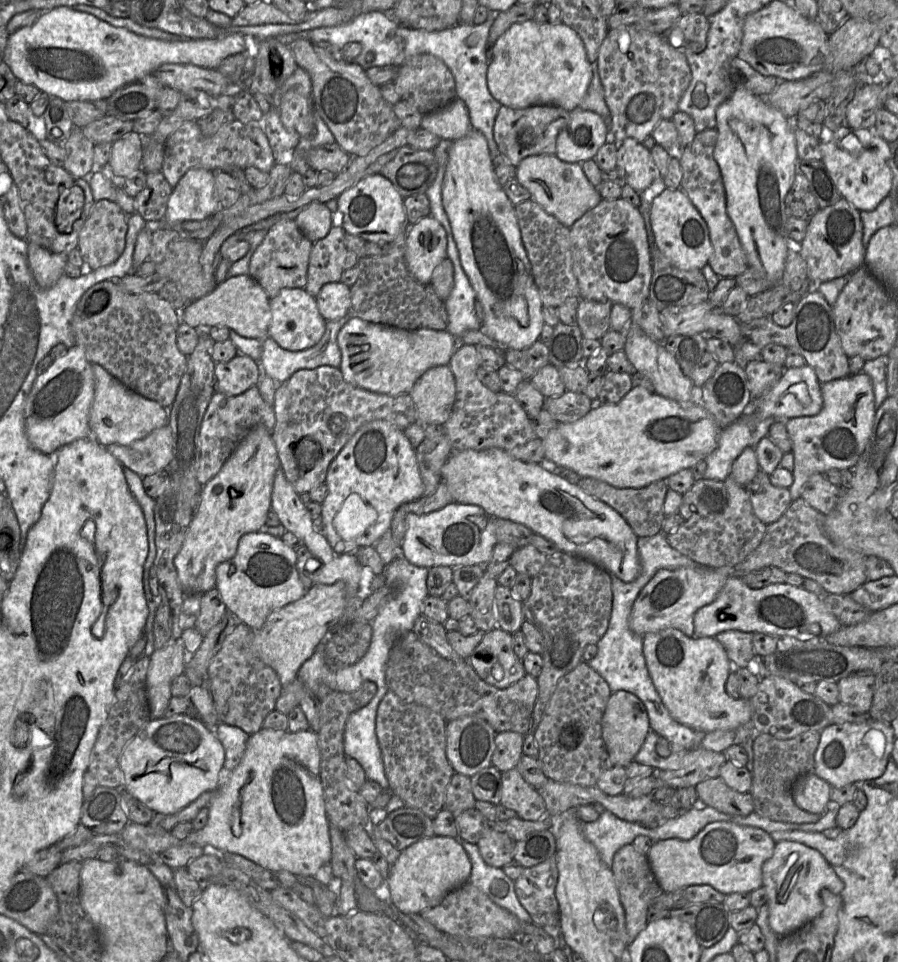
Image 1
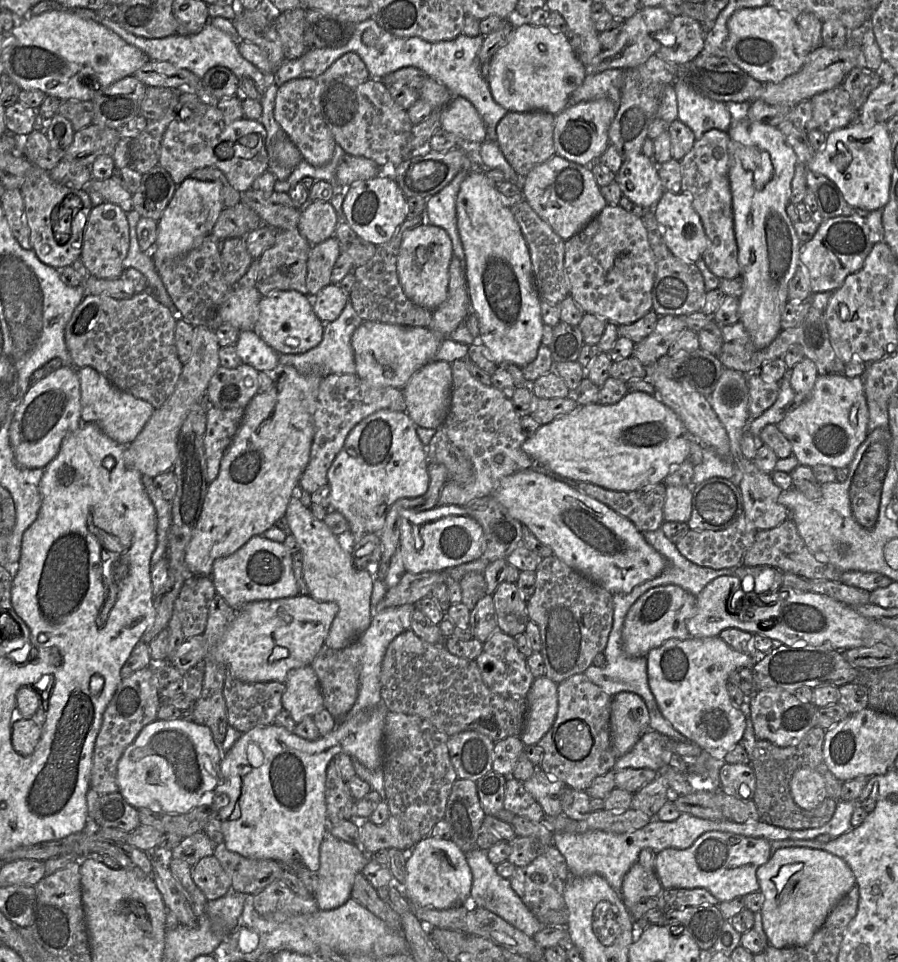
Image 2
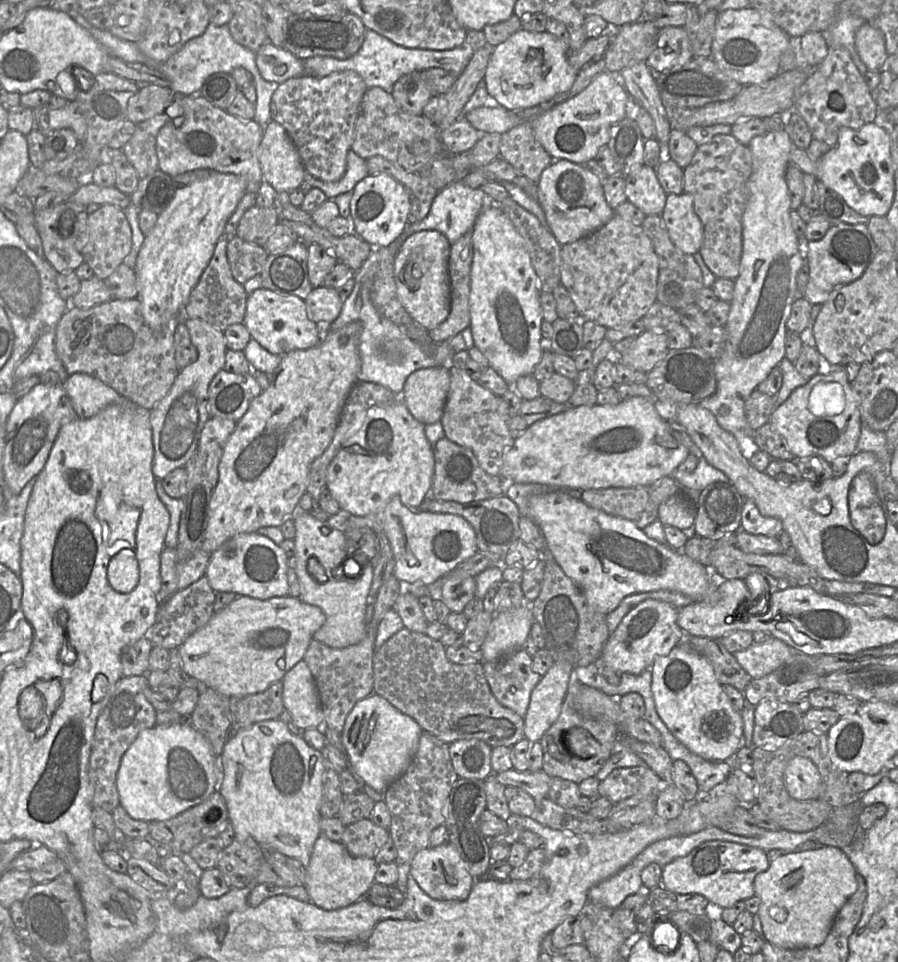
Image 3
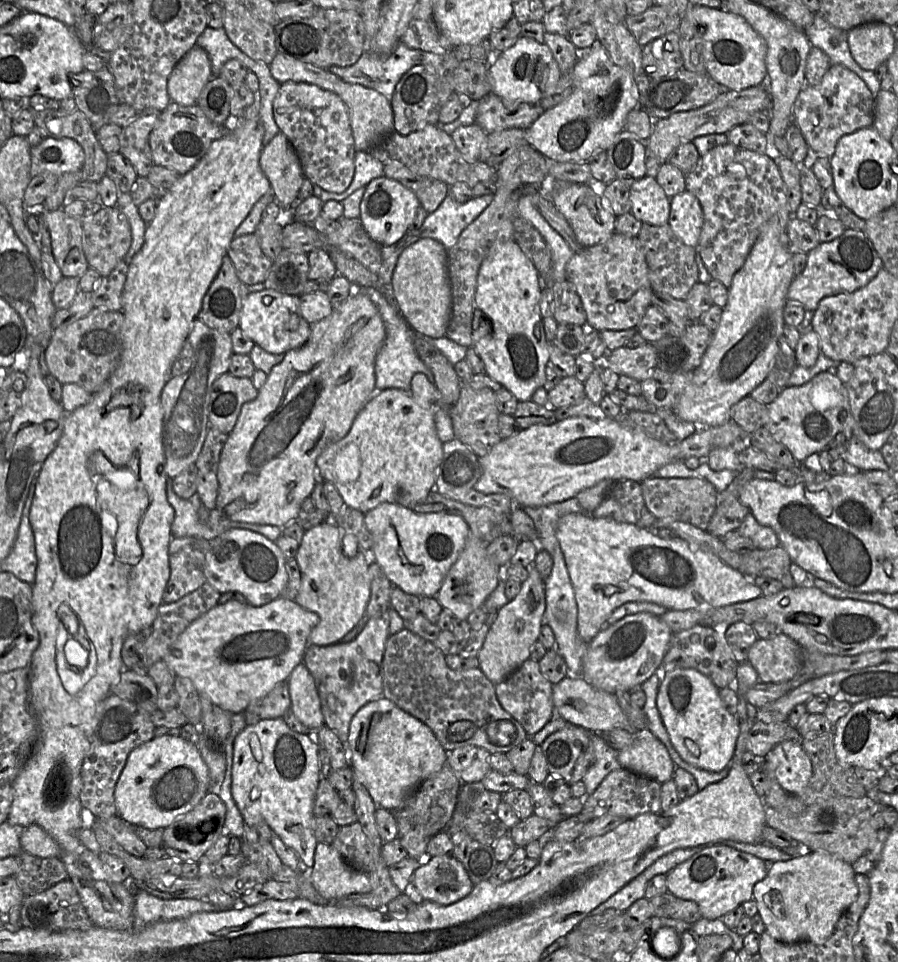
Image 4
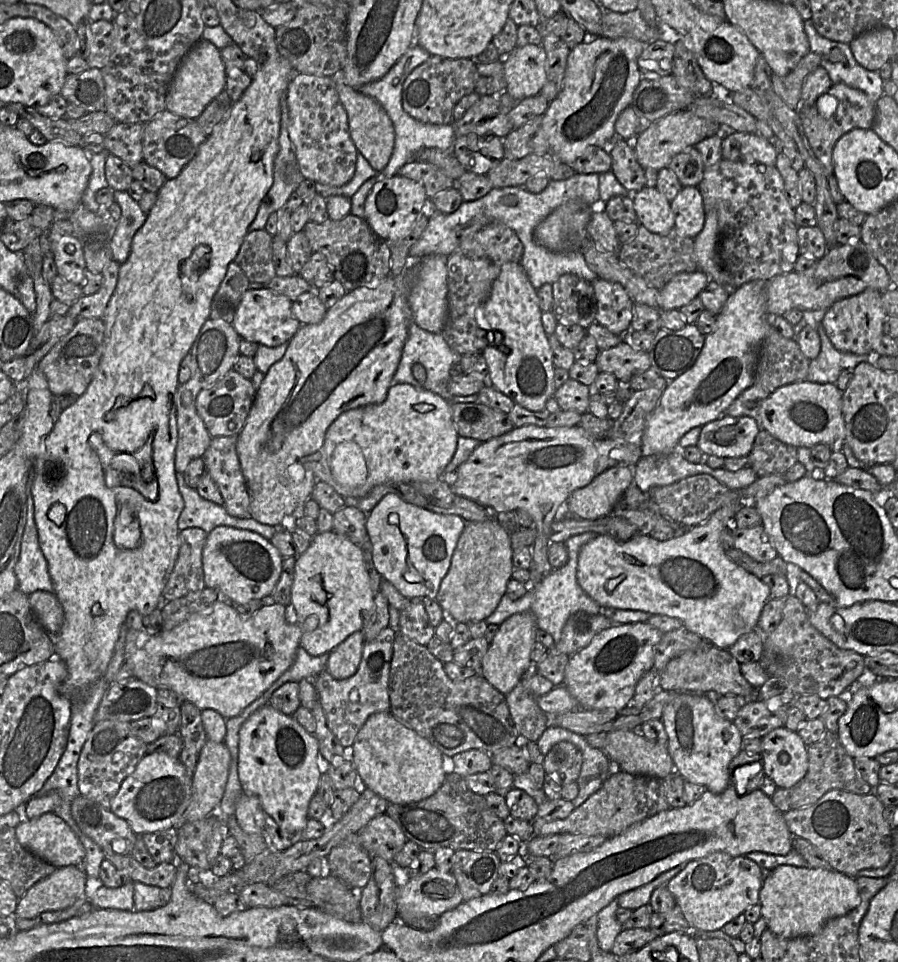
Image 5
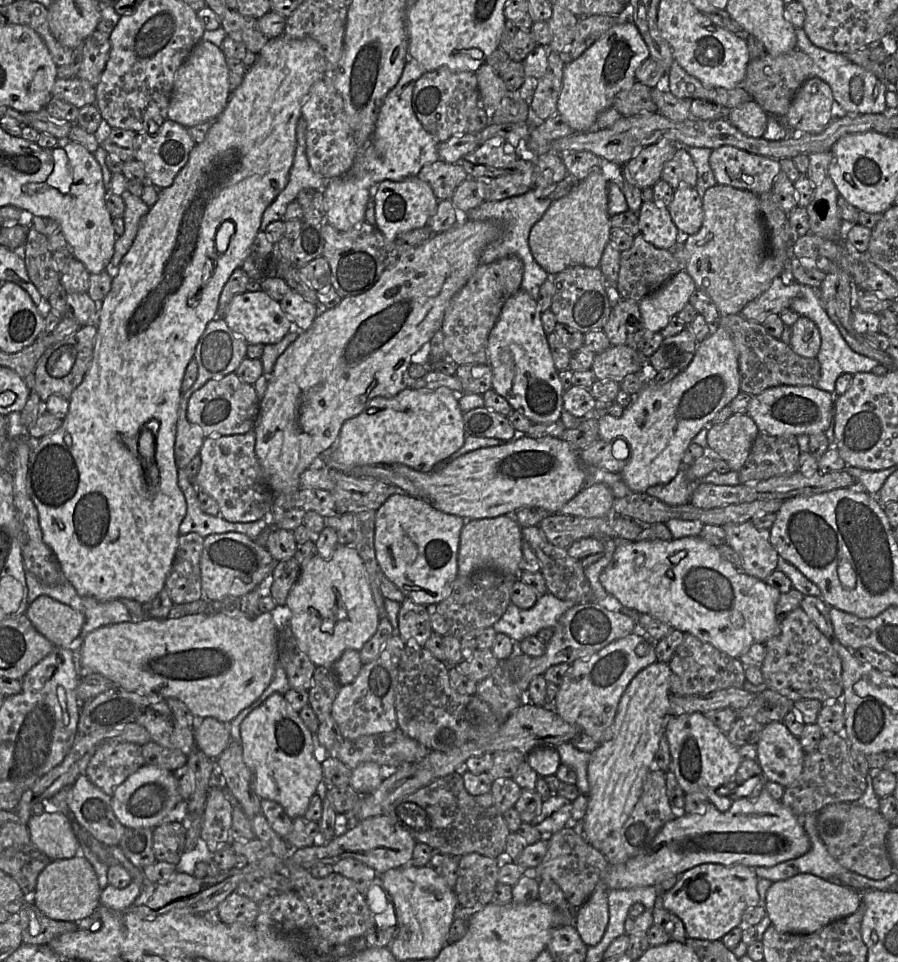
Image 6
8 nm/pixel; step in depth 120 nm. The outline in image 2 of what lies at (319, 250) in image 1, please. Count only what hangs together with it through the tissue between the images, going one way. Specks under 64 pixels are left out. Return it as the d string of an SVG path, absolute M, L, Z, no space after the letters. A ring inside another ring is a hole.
M334 235L311 246L307 262L308 296L315 296L331 283L332 269L340 253L341 244Z

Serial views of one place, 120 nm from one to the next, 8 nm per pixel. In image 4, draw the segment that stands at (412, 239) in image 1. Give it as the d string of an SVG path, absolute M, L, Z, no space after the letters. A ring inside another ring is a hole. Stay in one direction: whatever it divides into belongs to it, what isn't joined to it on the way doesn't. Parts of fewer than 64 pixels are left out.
M423 238L400 255L392 276L399 312L417 333L431 338L446 335L452 315L452 292L448 277L449 250L439 241Z

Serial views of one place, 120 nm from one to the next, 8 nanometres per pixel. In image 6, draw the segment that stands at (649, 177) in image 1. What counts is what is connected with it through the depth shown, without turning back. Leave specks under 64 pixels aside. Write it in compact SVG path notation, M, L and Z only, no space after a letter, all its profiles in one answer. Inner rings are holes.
M654 200L643 201L638 221L643 238L657 248L668 249L683 237L674 224L668 208Z

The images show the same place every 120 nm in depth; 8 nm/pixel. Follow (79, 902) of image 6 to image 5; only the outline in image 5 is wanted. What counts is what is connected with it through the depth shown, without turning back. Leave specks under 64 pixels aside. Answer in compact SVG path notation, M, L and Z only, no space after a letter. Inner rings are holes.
M82 866L57 868L19 898L15 917L31 919L43 912L65 909L79 900L86 900L87 879L88 875Z

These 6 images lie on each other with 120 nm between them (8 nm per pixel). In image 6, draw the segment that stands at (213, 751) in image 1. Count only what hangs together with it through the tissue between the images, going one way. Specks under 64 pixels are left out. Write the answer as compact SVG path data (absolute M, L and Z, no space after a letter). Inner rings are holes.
M144 764L117 787L111 797L111 807L115 817L125 828L154 829L181 801L173 771Z

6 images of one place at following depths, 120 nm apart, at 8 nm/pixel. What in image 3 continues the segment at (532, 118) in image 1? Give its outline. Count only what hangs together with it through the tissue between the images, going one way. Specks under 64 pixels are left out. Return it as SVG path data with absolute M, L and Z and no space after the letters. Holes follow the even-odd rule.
M530 121L502 134L500 156L534 183L553 159L536 139Z

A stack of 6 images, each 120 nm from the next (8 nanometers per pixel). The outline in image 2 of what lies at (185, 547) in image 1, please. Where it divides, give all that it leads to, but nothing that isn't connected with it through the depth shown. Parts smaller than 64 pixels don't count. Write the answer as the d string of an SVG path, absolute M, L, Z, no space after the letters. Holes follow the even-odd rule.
M281 366L273 374L274 382L271 388L268 391L257 393L245 408L242 423L221 460L218 476L208 486L199 521L185 552L185 564L188 571L193 576L210 576L213 563L216 559L227 557L233 554L253 536L262 536L265 531L275 525L275 522L278 519L284 517L290 499L295 496L299 489L298 485L300 477L310 459L310 451L315 433L313 413L316 409L316 398L318 394L319 383L322 377L303 374L292 366Z

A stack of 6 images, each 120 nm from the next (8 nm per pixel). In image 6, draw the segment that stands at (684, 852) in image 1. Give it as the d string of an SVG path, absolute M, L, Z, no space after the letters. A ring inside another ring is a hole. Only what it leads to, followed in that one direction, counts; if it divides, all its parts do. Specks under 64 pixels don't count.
M716 863L702 864L684 872L677 883L670 890L664 892L663 906L682 920L688 938L721 940L732 929L743 926L742 918L745 912L760 905L757 890L758 879L754 869L742 864L734 866Z

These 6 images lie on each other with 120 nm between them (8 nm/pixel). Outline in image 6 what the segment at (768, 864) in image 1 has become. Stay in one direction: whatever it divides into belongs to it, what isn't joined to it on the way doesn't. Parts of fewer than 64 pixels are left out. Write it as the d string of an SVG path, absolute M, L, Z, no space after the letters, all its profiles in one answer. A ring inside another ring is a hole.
M798 874L770 886L764 908L780 933L812 934L826 925L855 913L861 905L859 892L812 874Z

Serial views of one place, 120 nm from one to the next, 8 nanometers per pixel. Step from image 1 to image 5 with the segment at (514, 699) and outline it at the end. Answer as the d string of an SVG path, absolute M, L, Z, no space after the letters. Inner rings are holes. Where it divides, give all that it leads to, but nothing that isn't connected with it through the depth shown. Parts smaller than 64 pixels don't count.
M397 633L393 644L393 654L390 663L390 673L388 682L388 694L390 701L390 712L392 715L403 725L414 730L420 736L426 738L431 744L438 748L444 756L452 757L458 753L462 753L471 749L478 749L485 751L489 755L495 752L514 745L520 742L520 735L511 717L509 707L505 698L505 695L494 688L480 673L475 674L463 681L451 680L445 670L443 663L433 656L427 649L426 646L420 645L419 643L411 640L402 633Z

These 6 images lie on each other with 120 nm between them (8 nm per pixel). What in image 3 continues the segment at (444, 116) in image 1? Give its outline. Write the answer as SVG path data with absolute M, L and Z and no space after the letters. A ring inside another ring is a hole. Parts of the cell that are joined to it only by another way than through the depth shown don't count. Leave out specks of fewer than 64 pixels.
M481 106L471 110L465 115L465 119L480 133L498 132L503 134L523 122L523 119L514 111L490 106Z

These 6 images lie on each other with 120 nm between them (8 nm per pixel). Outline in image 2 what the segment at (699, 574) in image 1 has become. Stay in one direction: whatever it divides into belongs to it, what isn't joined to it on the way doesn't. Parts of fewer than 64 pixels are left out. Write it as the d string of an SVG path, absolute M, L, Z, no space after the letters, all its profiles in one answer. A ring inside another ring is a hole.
M677 585L649 589L630 607L622 628L622 646L631 657L646 657L648 652L669 639L690 638L687 620L696 612L697 596Z

